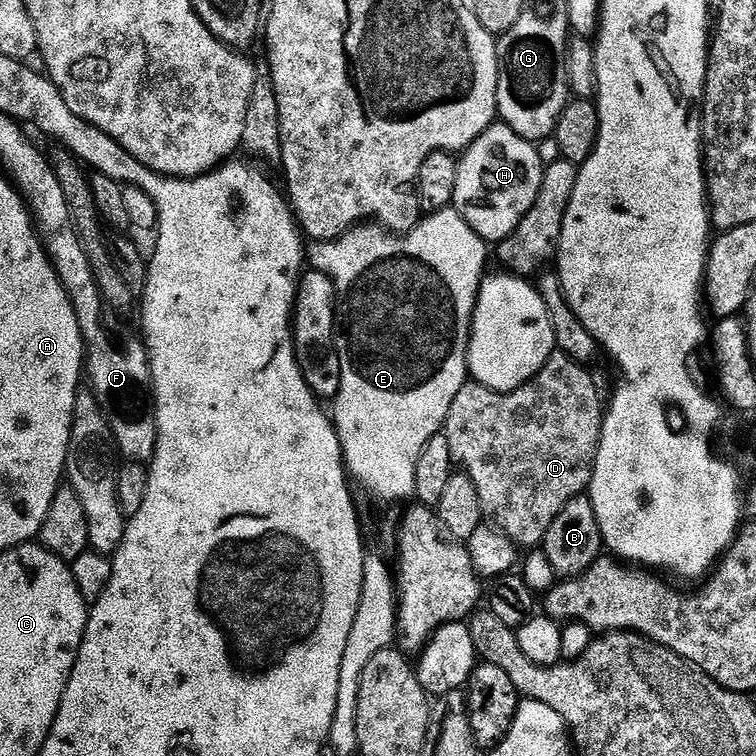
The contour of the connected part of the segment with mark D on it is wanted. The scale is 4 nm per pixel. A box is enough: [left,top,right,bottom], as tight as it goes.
[442,350,606,549]

